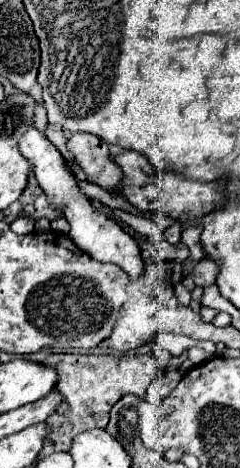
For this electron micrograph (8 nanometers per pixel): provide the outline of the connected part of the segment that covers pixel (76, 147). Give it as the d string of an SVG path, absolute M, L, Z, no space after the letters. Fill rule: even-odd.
M73 133L67 141L69 151L75 155L77 163L87 173L89 181L111 191L115 191L115 185L121 181L121 169L109 159L109 145L103 143L99 137L89 133Z

